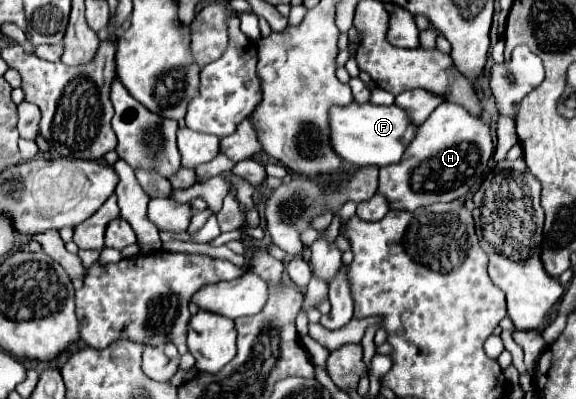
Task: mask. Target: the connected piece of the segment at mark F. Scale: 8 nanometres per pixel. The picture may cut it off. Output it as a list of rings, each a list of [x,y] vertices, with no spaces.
[[[354,102],[344,108],[330,110],[332,126],[332,148],[348,162],[358,166],[388,166],[400,162],[408,144],[416,138],[418,124],[408,116],[400,106],[376,106],[364,104],[356,106]]]

